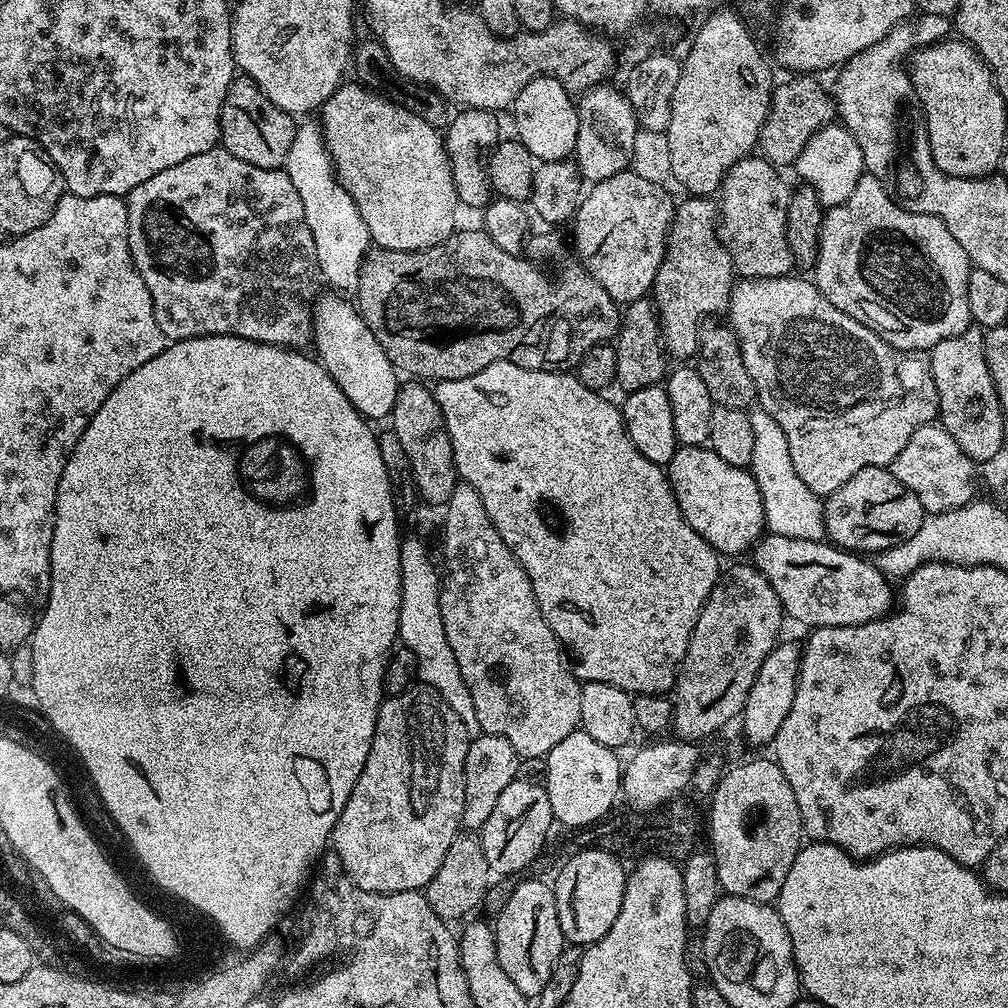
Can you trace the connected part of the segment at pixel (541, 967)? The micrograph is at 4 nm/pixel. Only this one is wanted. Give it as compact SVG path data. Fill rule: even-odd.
M524 880L516 889L513 887L504 907L495 917L494 931L498 962L502 962L502 970L506 970L510 982L514 982L524 996L539 998L542 986L550 982L552 967L566 947L562 926L558 926L558 906L553 885L543 884L540 880Z

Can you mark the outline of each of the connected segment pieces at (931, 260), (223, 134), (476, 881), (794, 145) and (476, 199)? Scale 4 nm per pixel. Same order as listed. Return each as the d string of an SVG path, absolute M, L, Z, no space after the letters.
M874 175L861 176L854 194L844 204L833 204L823 213L815 264L814 283L828 301L903 352L927 353L938 342L962 334L972 324L966 298L970 271L966 250L958 246L958 238L950 234L942 218L904 209Z
M240 74L233 79L220 111L220 144L234 158L242 158L250 166L283 169L297 127L297 121L270 102L250 77Z
M462 830L454 838L454 842L450 842L450 850L446 850L446 858L442 858L438 874L430 878L427 888L423 889L423 894L430 902L430 910L434 910L438 918L442 918L445 922L460 919L463 921L475 913L472 911L476 907L479 909L483 905L490 887L488 879L490 879L488 863L486 854L482 854L479 835L472 830Z
M796 74L785 84L777 83L772 89L772 101L768 107L768 117L760 131L758 145L759 155L770 164L777 166L795 165L796 159L806 142L819 128L825 128L837 119L836 106L833 97L819 84L817 77L812 74Z
M464 108L457 112L460 113L453 120L451 117L447 121L446 131L443 133L444 149L448 151L456 199L461 204L483 210L494 196L492 186L488 183L486 157L501 139L500 124L493 113L481 108Z

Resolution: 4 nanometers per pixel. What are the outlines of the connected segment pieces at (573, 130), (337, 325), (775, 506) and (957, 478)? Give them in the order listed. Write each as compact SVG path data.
M539 76L530 82L518 94L518 98L510 105L512 120L516 123L515 139L526 146L533 161L554 162L567 160L573 155L575 142L578 139L579 114L577 101L573 93L567 92L553 76Z
M328 294L315 301L312 309L312 338L315 355L338 382L342 394L350 398L354 410L369 422L387 421L394 410L402 384L396 381L398 369L386 358L386 350L378 346L378 338L370 334L370 326L360 316L360 309L351 299L340 294Z
M763 410L753 411L750 426L754 430L754 458L750 465L752 477L758 482L764 507L764 523L773 536L791 540L824 540L824 500L815 496L798 478L794 462L790 462L790 442L786 442L786 430Z
M933 422L914 430L910 442L902 446L902 454L894 458L890 470L906 490L910 490L924 507L925 513L949 512L972 503L977 495L978 464L964 453L962 446L950 438L944 425Z

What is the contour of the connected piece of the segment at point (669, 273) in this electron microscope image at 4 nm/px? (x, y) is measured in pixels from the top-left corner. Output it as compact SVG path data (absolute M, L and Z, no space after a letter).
M689 195L675 205L664 257L652 283L651 299L660 318L660 339L667 355L695 357L707 312L723 313L732 298L734 269L720 241L718 208L709 197Z

